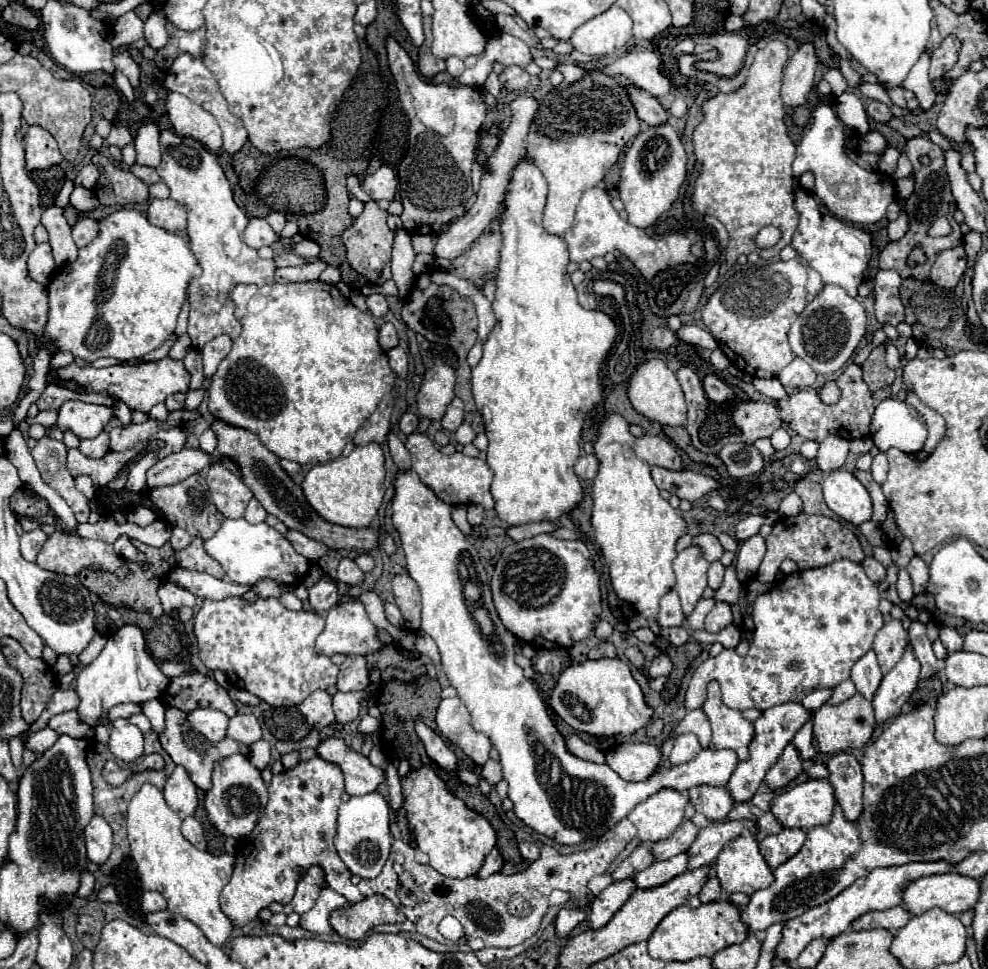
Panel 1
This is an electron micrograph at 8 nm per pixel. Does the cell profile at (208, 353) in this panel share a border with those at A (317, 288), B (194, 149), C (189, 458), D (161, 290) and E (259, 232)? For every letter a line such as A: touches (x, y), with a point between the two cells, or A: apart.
A: touches (222, 360)
B: touches (218, 335)
C: apart
D: apart
E: apart

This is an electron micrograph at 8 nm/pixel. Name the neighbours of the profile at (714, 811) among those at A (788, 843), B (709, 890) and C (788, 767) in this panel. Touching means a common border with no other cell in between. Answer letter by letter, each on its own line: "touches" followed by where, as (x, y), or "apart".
A: apart
B: apart
C: apart

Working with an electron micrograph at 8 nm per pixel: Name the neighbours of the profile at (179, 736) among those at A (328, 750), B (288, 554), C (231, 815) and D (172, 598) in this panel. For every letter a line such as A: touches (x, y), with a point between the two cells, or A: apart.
A: apart
B: apart
C: touches (216, 762)
D: apart

